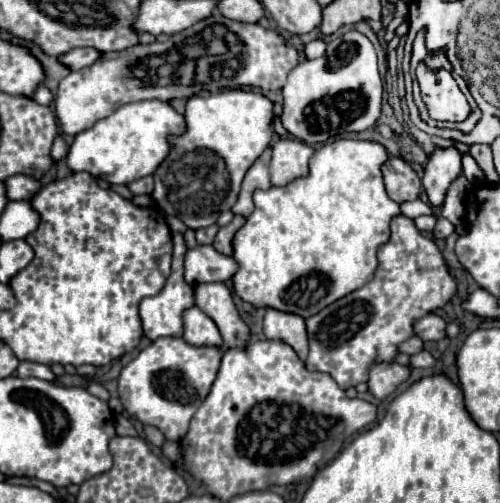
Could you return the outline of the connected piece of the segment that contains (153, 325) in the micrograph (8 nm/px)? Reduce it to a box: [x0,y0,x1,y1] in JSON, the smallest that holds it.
[140,234,194,340]

